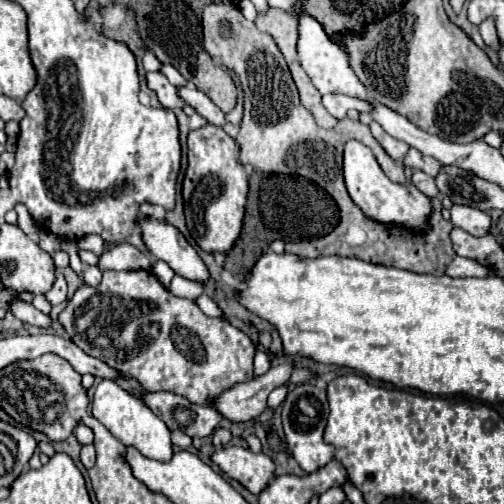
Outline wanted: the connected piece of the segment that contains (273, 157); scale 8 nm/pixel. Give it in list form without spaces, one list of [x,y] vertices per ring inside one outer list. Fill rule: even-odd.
[[[206,4],[202,14],[202,28],[206,52],[236,72],[244,90],[244,118],[236,136],[236,142],[240,144],[240,162],[244,166],[248,164],[254,170],[268,174],[298,174],[316,182],[318,186],[324,186],[332,184],[332,180],[342,180],[344,144],[346,140],[356,138],[360,142],[372,142],[372,152],[392,182],[406,182],[402,162],[392,160],[362,122],[352,122],[346,118],[332,130],[324,130],[314,122],[312,112],[308,112],[300,102],[288,64],[274,38],[266,32],[260,32],[254,22],[248,22],[234,4]],[[222,16],[228,16],[232,22],[232,42],[222,38],[218,32]]]

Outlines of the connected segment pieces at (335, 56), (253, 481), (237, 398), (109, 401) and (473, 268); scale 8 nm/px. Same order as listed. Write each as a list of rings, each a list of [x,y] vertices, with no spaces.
[[[300,12],[300,40],[298,40],[298,58],[306,74],[310,76],[312,84],[322,92],[322,94],[346,94],[346,96],[356,96],[360,100],[370,100],[364,84],[356,78],[352,68],[348,66],[346,54],[328,38],[328,34],[322,30],[322,26],[312,20],[306,12]]]
[[[226,446],[216,450],[212,462],[218,464],[228,478],[238,480],[252,494],[260,494],[270,484],[276,470],[276,464],[270,456],[264,452],[254,454],[240,446]]]
[[[282,362],[272,366],[264,376],[240,382],[212,400],[212,408],[218,410],[230,422],[254,422],[266,410],[268,394],[282,386],[290,378],[292,366]]]
[[[102,380],[96,386],[94,400],[92,400],[92,416],[98,418],[110,432],[116,436],[122,444],[134,446],[142,456],[154,458],[154,460],[170,460],[172,458],[172,442],[170,442],[170,430],[166,424],[136,396],[122,390],[114,380]]]
[[[456,256],[456,258],[448,264],[446,274],[452,276],[452,278],[466,278],[466,276],[488,276],[490,270],[484,268],[484,266],[480,266],[476,260]]]

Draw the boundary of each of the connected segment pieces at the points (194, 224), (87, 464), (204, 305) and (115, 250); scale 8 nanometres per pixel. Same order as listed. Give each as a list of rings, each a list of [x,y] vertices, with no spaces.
[[[206,124],[188,134],[188,168],[182,180],[186,226],[196,244],[206,252],[226,254],[236,242],[248,194],[248,174],[238,162],[236,142],[218,126]]]
[[[86,444],[86,446],[82,446],[80,460],[82,460],[84,468],[88,468],[88,470],[94,466],[94,462],[96,462],[96,450],[94,450],[94,444]]]
[[[204,294],[198,296],[198,298],[196,298],[196,304],[198,304],[198,306],[200,306],[208,316],[218,316],[218,318],[222,318],[220,308],[218,308],[218,306],[208,298],[208,296],[204,296]]]
[[[126,242],[108,248],[98,262],[100,270],[150,270],[150,266],[148,254]]]

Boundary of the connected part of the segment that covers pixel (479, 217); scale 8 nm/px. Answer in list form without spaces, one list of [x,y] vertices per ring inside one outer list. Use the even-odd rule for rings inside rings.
[[[454,204],[450,208],[450,222],[474,236],[484,236],[490,228],[490,216],[486,212],[462,204]]]

